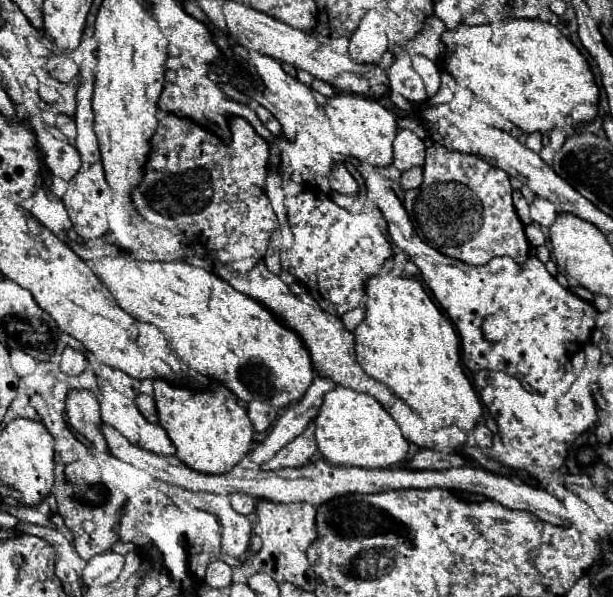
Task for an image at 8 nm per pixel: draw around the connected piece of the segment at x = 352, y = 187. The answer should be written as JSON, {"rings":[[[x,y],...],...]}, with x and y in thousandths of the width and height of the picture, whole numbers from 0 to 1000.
{"rings":[[[550,273],[540,290],[533,293],[537,310],[543,320],[550,323],[563,323],[563,327],[579,327],[589,317],[589,307],[566,286],[566,280],[560,273]]]}

